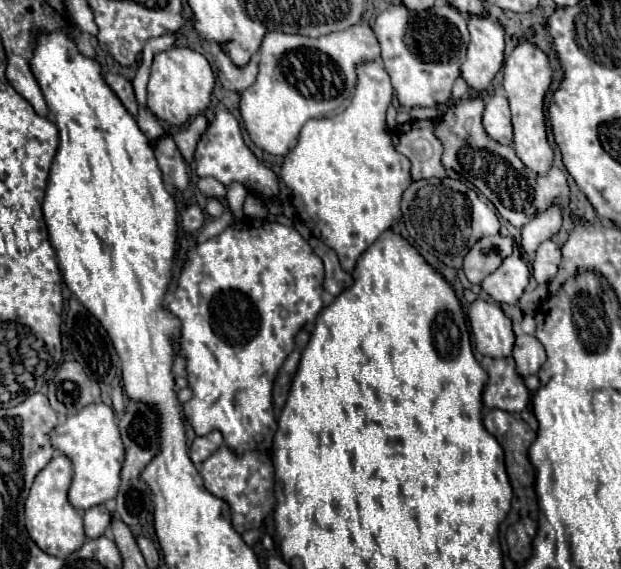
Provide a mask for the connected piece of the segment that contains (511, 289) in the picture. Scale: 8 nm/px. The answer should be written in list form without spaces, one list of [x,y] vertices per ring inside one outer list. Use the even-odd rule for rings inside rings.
[[[511,255],[511,257],[507,257],[507,261],[503,261],[503,265],[495,273],[485,277],[481,287],[495,301],[515,305],[519,301],[519,297],[523,295],[527,283],[529,283],[527,263],[521,257]]]

